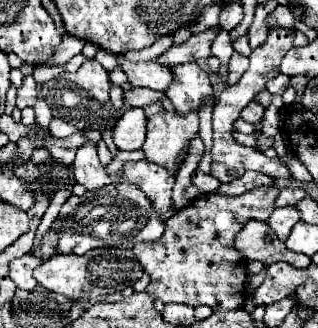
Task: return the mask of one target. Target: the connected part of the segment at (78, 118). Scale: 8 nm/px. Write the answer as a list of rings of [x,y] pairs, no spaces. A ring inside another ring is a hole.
[[[87,60],[81,64],[77,72],[61,72],[53,80],[41,84],[41,98],[49,104],[53,110],[53,118],[61,118],[63,122],[71,122],[77,128],[93,128],[103,132],[105,128],[111,128],[119,114],[113,110],[109,100],[109,76],[107,70],[97,60]],[[99,112],[109,112],[109,116],[101,116]]]

